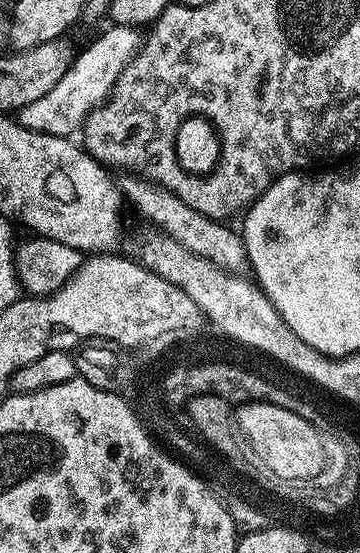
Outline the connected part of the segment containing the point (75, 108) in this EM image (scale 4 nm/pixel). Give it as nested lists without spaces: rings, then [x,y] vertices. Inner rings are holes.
[[[112,25],[101,37],[89,43],[88,49],[81,48],[76,54],[74,63],[58,84],[42,99],[34,99],[34,103],[26,103],[18,110],[18,120],[22,127],[30,131],[38,131],[55,137],[71,138],[72,132],[79,130],[85,118],[93,109],[107,100],[120,72],[128,66],[128,62],[140,48],[142,33],[139,28],[130,25]]]

